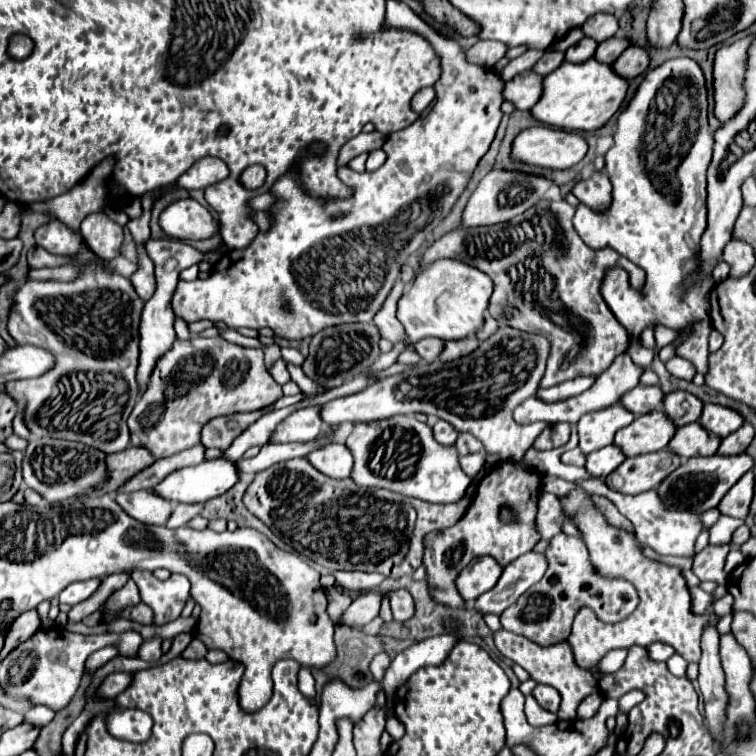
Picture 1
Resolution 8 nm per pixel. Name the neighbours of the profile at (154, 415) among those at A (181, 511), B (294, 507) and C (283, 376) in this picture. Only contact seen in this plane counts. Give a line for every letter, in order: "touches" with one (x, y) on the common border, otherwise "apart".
A: apart
B: apart
C: touches (274, 378)

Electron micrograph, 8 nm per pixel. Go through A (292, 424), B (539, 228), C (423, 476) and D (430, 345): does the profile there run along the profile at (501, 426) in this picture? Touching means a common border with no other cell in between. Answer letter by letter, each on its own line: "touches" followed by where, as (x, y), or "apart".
A: touches (321, 417)
B: touches (536, 333)
C: touches (384, 418)
D: touches (429, 361)

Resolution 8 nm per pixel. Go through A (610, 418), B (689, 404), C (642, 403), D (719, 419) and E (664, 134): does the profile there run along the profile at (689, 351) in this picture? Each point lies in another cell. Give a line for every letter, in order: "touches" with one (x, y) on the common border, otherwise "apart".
A: apart
B: apart
C: apart
D: apart
E: touches (696, 322)

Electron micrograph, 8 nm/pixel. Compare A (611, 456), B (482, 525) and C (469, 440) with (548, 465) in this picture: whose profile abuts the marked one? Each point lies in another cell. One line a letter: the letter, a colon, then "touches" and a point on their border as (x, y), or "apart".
A: touches (587, 472)
B: touches (536, 470)
C: apart

